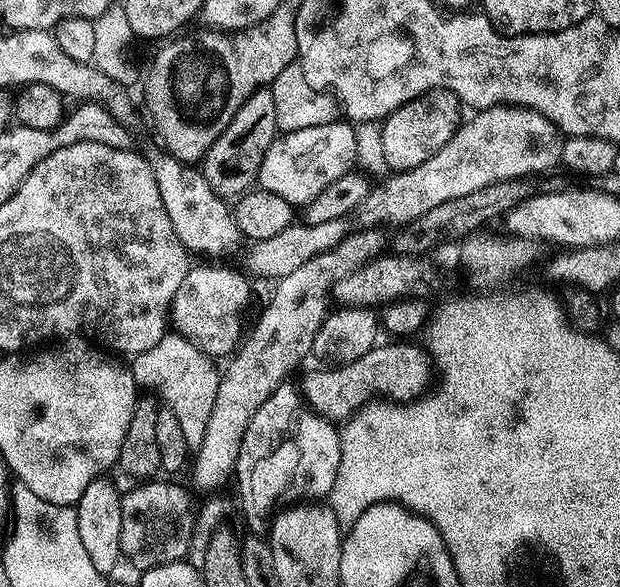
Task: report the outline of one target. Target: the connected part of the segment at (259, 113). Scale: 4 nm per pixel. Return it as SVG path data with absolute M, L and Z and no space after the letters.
M268 86L258 87L243 101L239 113L231 117L227 129L219 133L219 137L207 149L205 158L200 160L199 170L211 185L215 194L226 201L236 200L257 183L259 165L263 165L263 157L267 149L279 134L279 124L275 113L275 97Z

